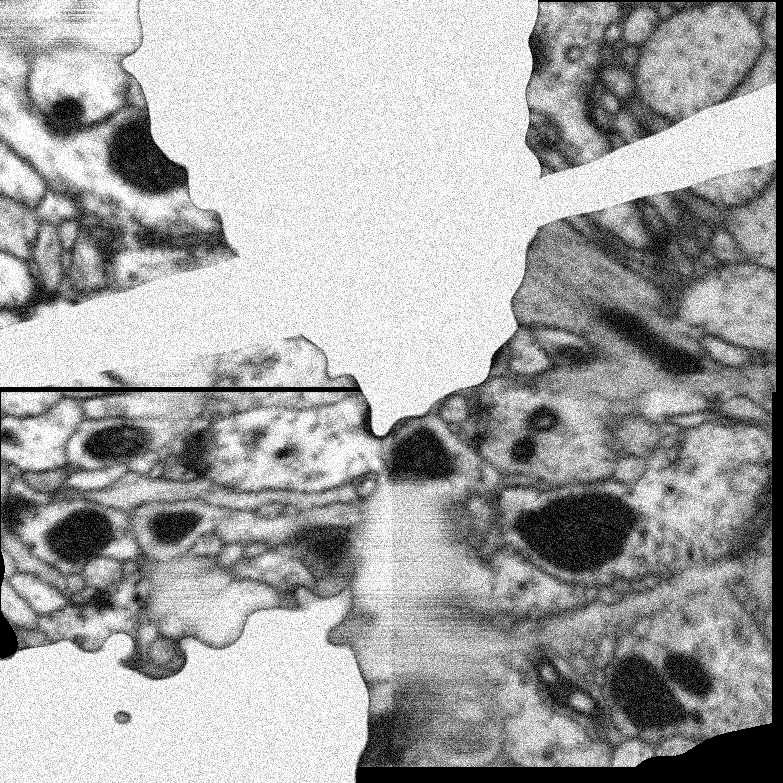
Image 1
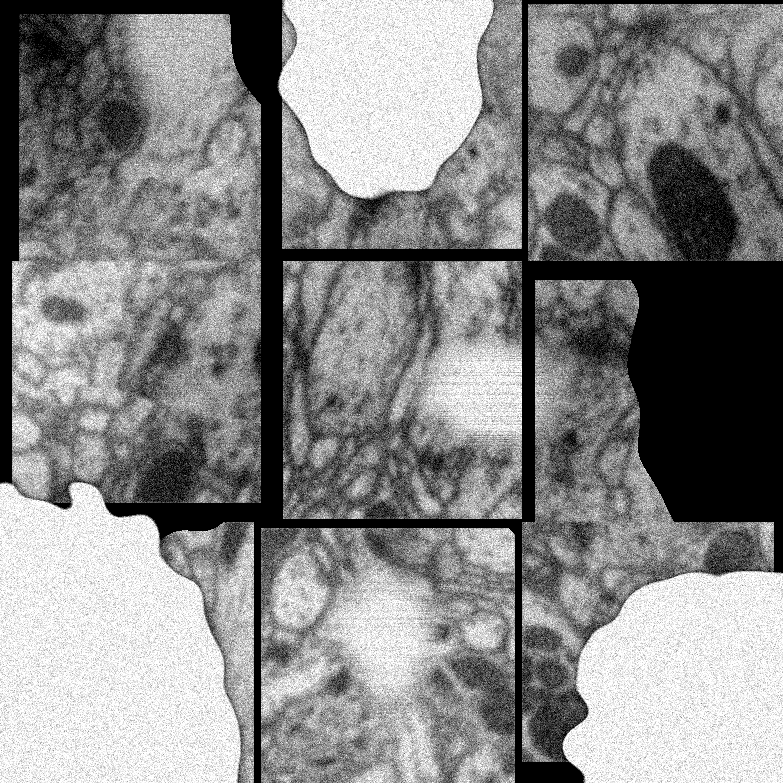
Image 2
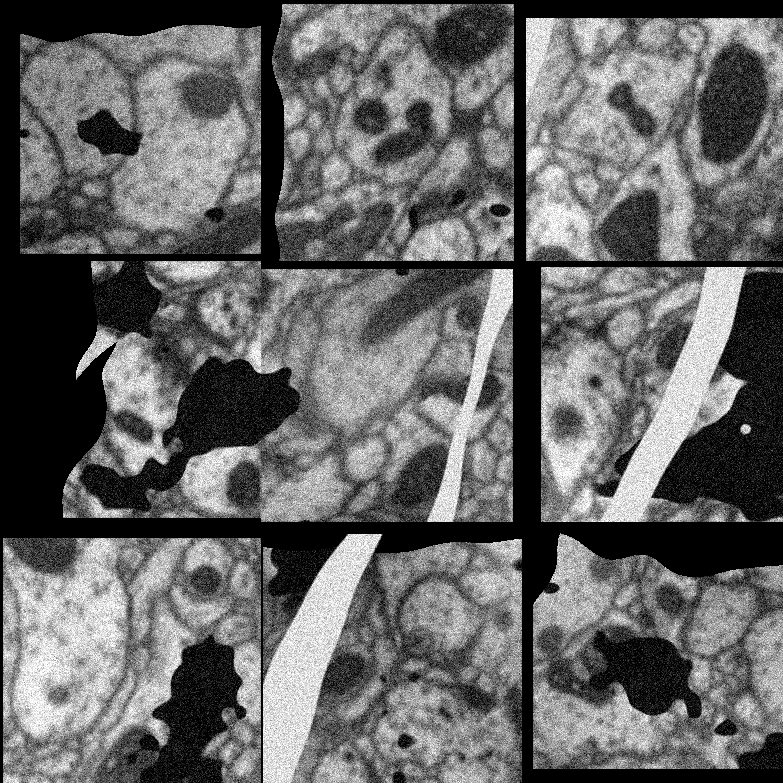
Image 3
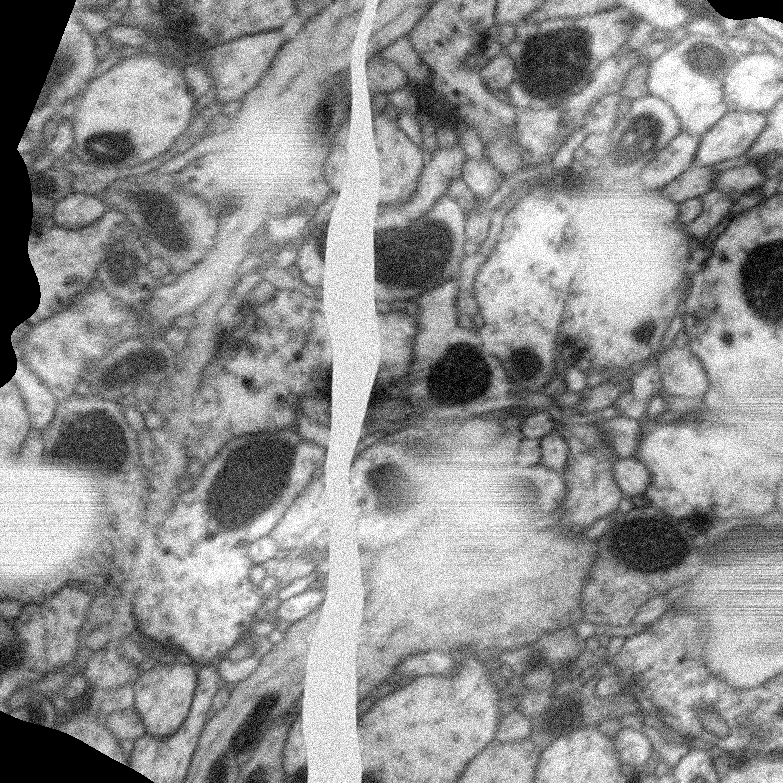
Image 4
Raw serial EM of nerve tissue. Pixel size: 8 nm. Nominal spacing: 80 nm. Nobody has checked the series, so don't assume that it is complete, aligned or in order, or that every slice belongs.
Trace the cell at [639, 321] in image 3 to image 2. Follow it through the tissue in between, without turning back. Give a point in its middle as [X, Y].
[706, 45]

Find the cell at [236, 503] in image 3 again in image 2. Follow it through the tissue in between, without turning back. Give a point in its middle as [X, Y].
[639, 239]

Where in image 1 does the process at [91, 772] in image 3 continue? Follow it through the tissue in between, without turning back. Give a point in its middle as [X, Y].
[421, 459]

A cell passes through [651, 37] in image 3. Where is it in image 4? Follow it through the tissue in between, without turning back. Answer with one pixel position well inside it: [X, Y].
[292, 569]

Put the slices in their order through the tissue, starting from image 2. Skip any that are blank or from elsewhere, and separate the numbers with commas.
2, 4, 1, 3

